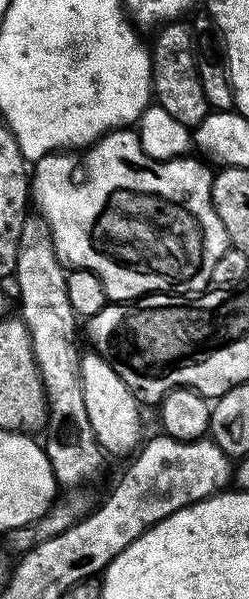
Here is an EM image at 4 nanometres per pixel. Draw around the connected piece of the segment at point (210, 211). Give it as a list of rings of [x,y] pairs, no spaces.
[[[124,127],[112,129],[104,137],[100,137],[93,145],[88,145],[82,151],[60,151],[49,153],[40,161],[34,162],[33,172],[29,177],[29,193],[33,198],[33,205],[40,209],[42,220],[47,222],[48,231],[51,233],[51,242],[55,253],[64,266],[71,269],[88,269],[101,279],[107,292],[108,302],[131,303],[134,297],[143,297],[146,293],[199,293],[203,288],[211,285],[213,267],[217,259],[225,255],[229,248],[225,223],[217,219],[217,211],[211,202],[211,179],[213,169],[210,164],[202,160],[194,161],[194,156],[175,157],[172,161],[155,161],[145,151],[139,142],[139,134],[134,128]]]

